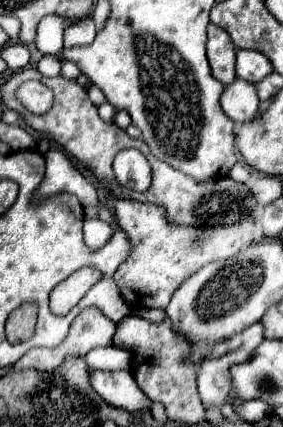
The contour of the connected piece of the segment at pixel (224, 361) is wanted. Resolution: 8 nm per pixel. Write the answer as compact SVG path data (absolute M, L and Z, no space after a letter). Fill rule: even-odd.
M255 322L253 326L245 328L243 332L239 332L235 336L231 336L229 340L223 340L223 342L214 346L207 360L199 366L199 372L197 372L199 394L201 394L201 400L203 400L205 408L221 408L223 402L227 402L227 394L231 392L231 366L235 366L239 362L247 362L247 358L251 358L251 354L255 352L255 348L263 340L265 340L263 324Z

